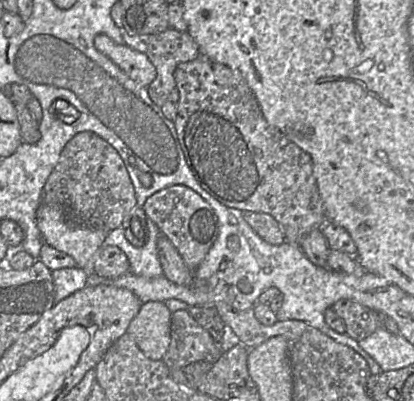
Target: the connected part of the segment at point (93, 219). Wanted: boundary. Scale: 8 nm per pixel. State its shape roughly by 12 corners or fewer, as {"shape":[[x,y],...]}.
{"shape":[[91,131],[65,145],[42,203],[107,232],[138,206],[123,159]]}

